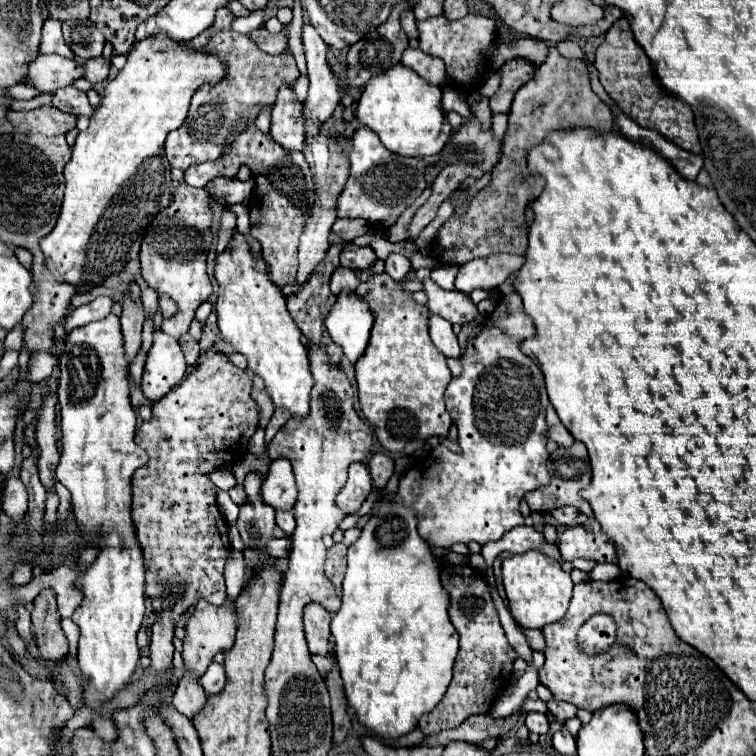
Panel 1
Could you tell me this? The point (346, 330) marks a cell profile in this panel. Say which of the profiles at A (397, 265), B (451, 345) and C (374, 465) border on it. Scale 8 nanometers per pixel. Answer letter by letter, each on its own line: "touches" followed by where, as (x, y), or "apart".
A: apart
B: apart
C: apart

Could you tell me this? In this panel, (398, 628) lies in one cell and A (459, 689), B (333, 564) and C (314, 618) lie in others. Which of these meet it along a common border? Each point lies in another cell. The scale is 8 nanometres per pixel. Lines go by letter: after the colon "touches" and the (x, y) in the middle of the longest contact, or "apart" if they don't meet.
A: touches (458, 643)
B: touches (345, 571)
C: touches (330, 627)

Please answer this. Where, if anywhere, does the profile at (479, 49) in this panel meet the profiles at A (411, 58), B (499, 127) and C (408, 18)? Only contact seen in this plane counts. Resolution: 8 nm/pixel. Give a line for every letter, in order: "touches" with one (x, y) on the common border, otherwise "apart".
A: touches (437, 57)
B: apart
C: touches (417, 29)

